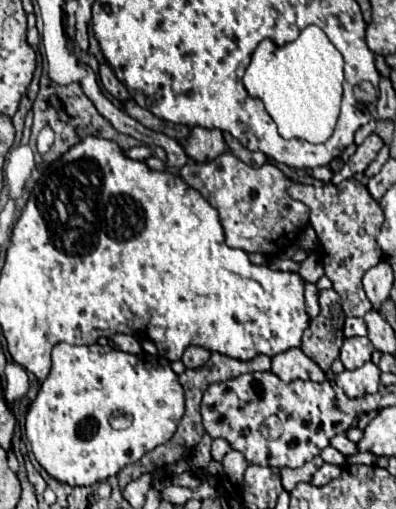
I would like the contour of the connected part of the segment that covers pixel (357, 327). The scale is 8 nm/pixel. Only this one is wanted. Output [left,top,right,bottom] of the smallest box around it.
[344,318,366,336]

